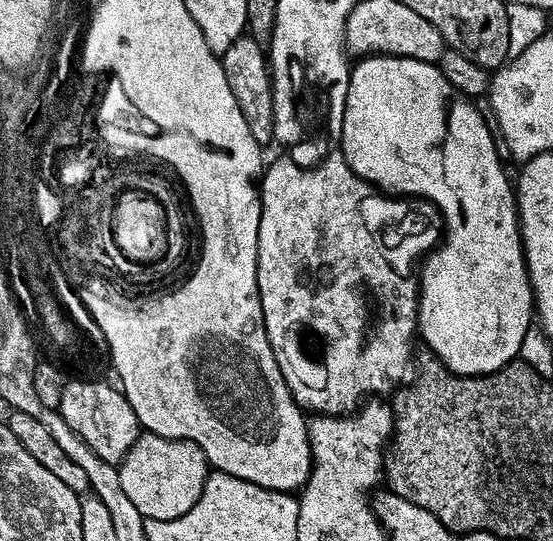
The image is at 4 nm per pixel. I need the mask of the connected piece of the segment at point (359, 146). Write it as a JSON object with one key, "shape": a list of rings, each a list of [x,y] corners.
{"shape":[[[369,55],[359,59],[350,69],[350,85],[348,86],[344,118],[342,119],[340,150],[350,169],[369,184],[373,184],[375,189],[386,194],[397,194],[402,198],[421,198],[438,207],[438,211],[442,214],[444,239],[420,264],[418,332],[421,339],[422,336],[426,339],[425,347],[433,352],[451,372],[456,372],[460,376],[486,376],[490,372],[500,371],[505,364],[509,364],[518,356],[520,346],[524,342],[524,334],[531,331],[532,317],[535,315],[536,309],[534,307],[534,292],[530,288],[530,276],[526,273],[526,255],[522,249],[522,229],[518,226],[516,192],[512,187],[511,177],[509,180],[505,170],[502,169],[502,160],[498,157],[499,145],[496,143],[495,133],[492,131],[488,120],[488,125],[486,125],[485,118],[478,113],[478,108],[474,105],[477,103],[466,98],[455,98],[455,96],[454,89],[444,78],[442,69],[437,63],[390,55]]]}

